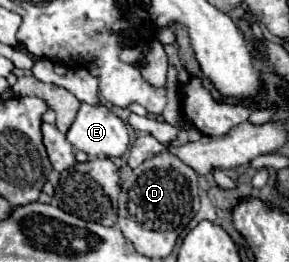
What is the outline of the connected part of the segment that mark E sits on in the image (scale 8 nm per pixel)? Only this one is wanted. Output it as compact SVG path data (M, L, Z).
M82 103L66 139L90 157L110 159L122 157L130 145L126 123L106 103Z

